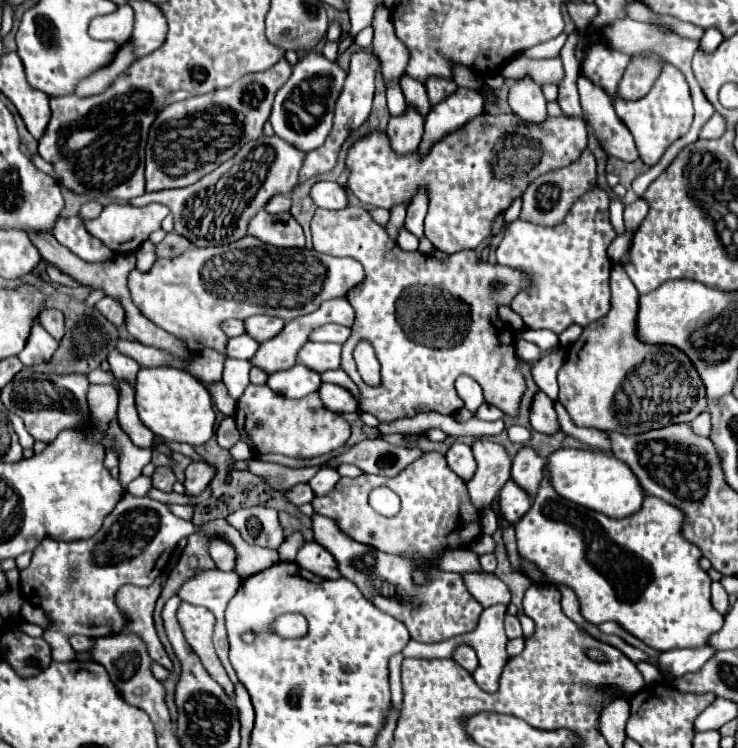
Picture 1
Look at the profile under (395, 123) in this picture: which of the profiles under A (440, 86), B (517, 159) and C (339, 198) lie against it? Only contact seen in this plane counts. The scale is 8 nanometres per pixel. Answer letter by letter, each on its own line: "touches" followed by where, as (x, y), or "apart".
A: apart
B: touches (394, 150)
C: apart

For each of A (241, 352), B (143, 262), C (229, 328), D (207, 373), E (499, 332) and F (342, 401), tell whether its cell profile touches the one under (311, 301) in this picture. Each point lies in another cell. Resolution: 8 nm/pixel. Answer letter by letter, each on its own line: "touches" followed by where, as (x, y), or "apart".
A: touches (226, 346)
B: touches (146, 270)
C: touches (225, 321)
D: touches (213, 350)
E: touches (346, 256)
F: apart

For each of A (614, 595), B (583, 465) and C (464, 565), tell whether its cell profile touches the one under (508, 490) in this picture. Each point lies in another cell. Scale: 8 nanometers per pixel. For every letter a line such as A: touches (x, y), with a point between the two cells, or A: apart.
A: touches (525, 513)
B: apart
C: apart

